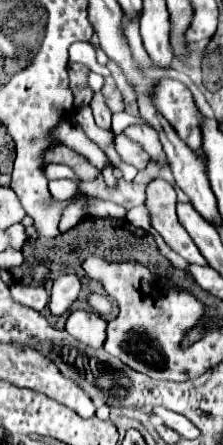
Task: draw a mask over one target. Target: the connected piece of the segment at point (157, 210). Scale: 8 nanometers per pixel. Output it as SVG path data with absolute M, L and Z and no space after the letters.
M152 181L146 187L146 209L150 213L150 225L162 235L166 245L184 257L188 263L206 265L206 259L180 225L176 213L177 194L168 181Z

